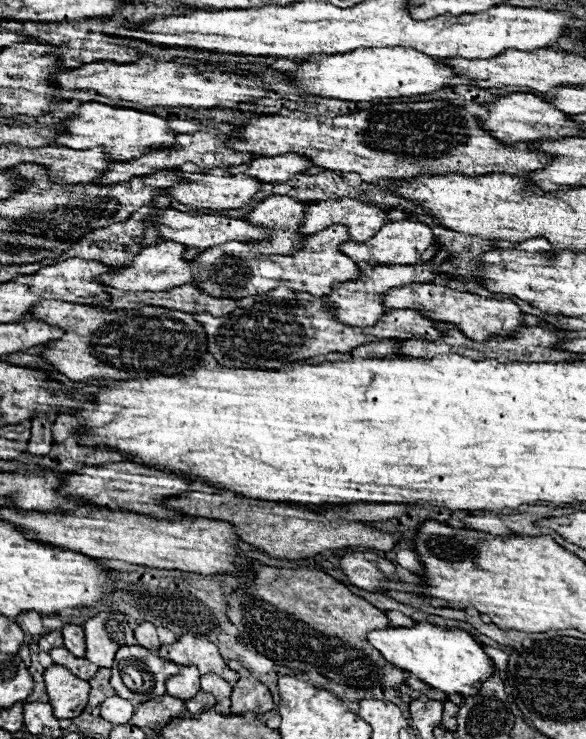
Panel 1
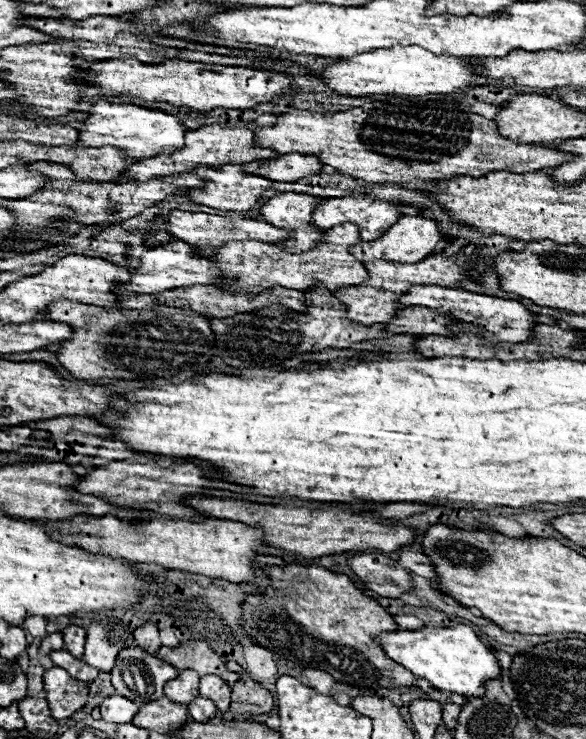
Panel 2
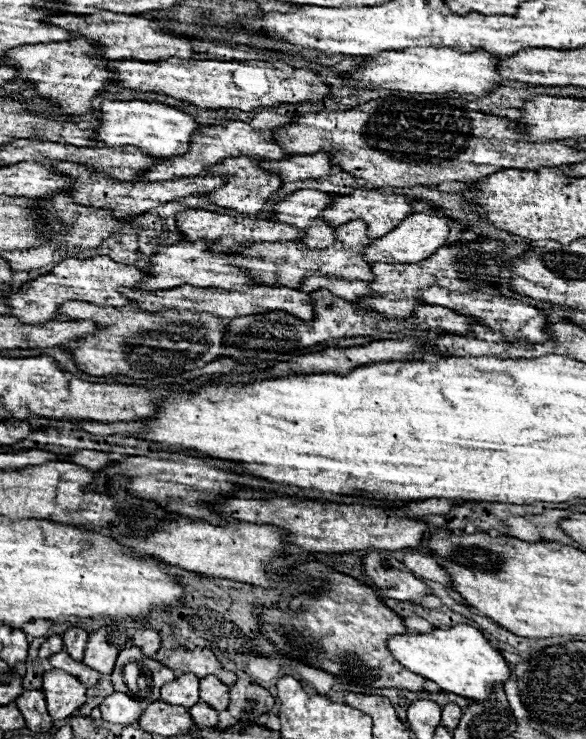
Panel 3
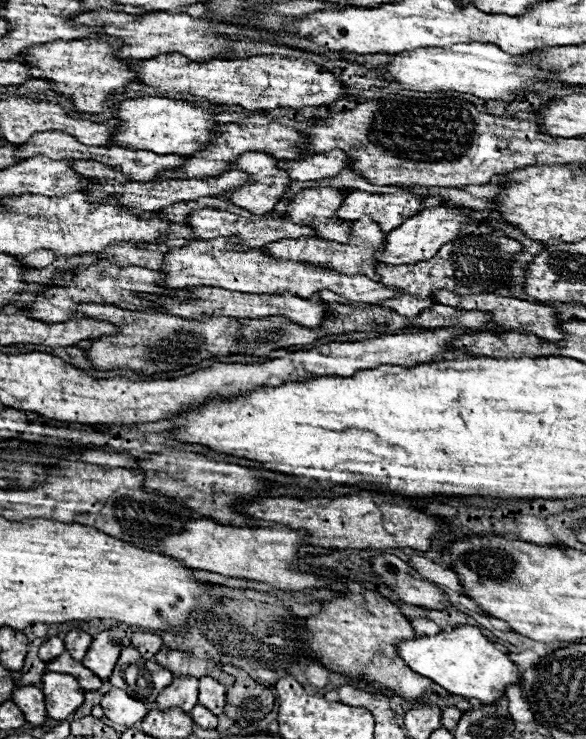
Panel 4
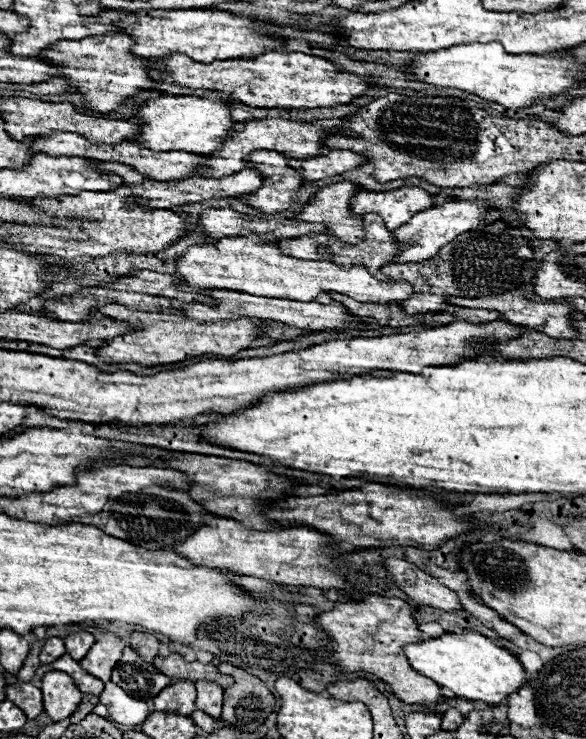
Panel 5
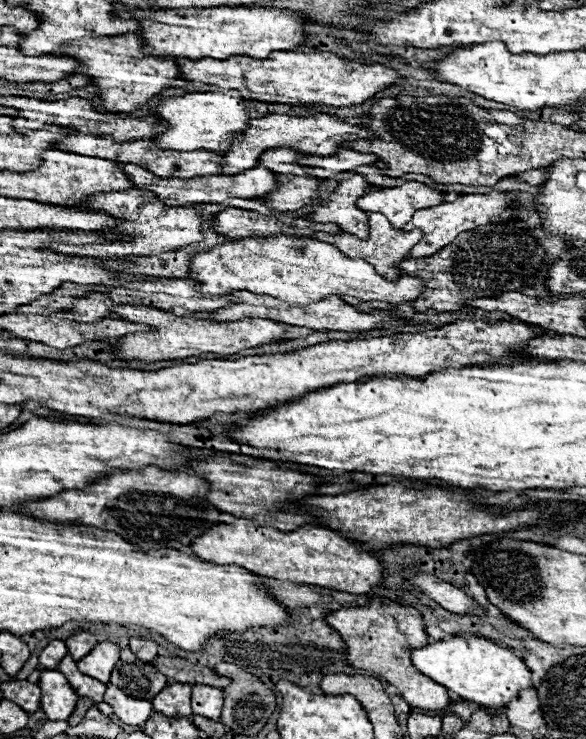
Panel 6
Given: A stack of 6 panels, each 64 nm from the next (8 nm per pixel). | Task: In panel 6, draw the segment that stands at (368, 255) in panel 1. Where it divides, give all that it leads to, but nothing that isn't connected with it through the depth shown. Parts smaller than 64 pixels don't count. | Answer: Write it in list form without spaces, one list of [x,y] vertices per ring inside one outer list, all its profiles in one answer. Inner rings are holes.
[[[502,192],[470,194],[470,196],[458,196],[458,200],[454,200],[454,202],[442,202],[438,206],[414,212],[412,220],[402,228],[404,232],[412,232],[414,228],[422,230],[422,240],[410,250],[410,258],[418,260],[422,256],[434,256],[434,252],[438,252],[440,248],[450,244],[454,240],[454,236],[474,230],[482,224],[488,224],[494,216],[500,216],[504,210],[508,210],[512,206],[512,202],[514,202],[512,194],[502,194]]]

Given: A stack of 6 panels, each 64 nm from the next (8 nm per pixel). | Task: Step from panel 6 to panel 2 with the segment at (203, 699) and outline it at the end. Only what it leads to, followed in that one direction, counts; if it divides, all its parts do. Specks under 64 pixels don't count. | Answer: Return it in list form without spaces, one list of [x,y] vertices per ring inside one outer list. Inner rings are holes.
[[[202,676],[200,678],[200,694],[204,698],[214,700],[220,712],[228,712],[230,706],[230,686],[222,682],[218,676]]]

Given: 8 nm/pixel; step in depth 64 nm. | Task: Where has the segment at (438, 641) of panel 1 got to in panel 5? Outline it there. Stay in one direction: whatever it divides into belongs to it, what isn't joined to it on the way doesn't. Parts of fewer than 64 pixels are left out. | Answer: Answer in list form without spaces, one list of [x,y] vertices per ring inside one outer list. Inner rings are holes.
[[[466,630],[462,634],[442,634],[438,638],[406,644],[404,654],[416,672],[432,678],[438,686],[450,688],[458,698],[480,700],[488,706],[506,702],[508,694],[516,692],[526,682],[526,672],[520,662],[508,650],[498,648],[490,638],[476,630]]]

